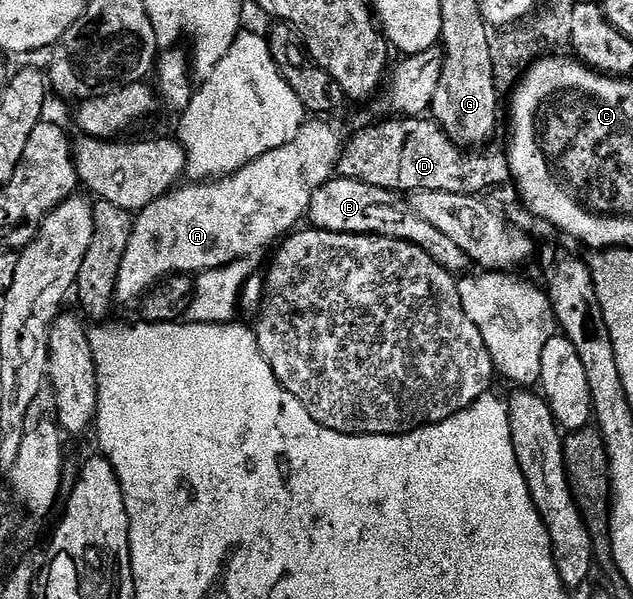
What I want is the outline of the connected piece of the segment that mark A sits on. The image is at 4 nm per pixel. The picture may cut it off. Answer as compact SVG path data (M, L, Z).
M310 120L291 143L268 152L230 177L191 183L187 189L174 188L165 196L155 199L155 203L146 209L140 210L134 216L131 243L127 243L127 255L123 255L123 263L119 267L116 304L136 306L167 277L200 275L208 269L244 261L252 258L252 253L267 248L272 241L280 242L286 235L292 234L306 220L315 193L332 181L337 173L343 137L341 141L336 127L325 121L328 120Z

